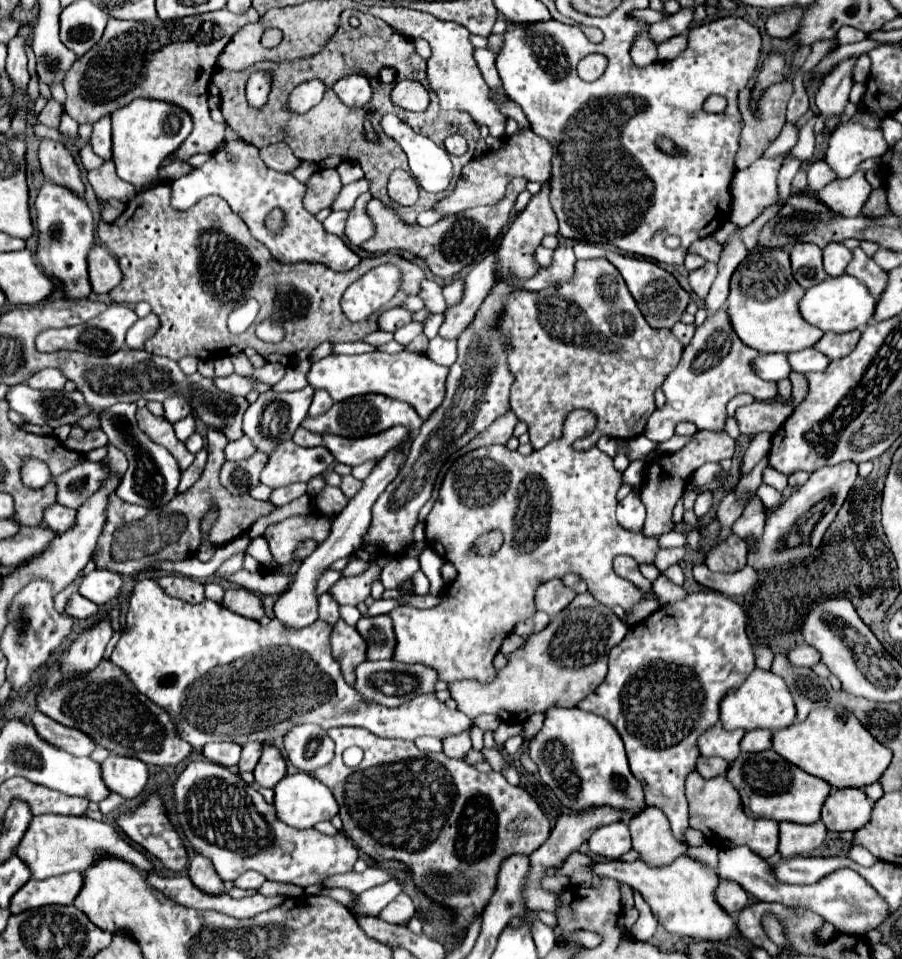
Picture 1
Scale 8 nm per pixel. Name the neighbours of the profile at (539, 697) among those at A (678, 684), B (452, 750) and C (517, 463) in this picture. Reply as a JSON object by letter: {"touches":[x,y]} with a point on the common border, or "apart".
{"A":{"touches":[607,669]},"B":"apart","C":{"touches":[476,680]}}

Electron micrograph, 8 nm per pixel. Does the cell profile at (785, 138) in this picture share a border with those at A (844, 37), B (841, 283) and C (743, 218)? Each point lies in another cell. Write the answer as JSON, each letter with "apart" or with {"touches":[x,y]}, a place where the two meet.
{"A":"apart","B":"apart","C":{"touches":[777,155]}}

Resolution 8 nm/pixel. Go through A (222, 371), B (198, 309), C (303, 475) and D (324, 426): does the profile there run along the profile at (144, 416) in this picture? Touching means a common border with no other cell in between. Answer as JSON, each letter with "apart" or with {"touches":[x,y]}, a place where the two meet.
{"A":"apart","B":"apart","C":"apart","D":"apart"}

